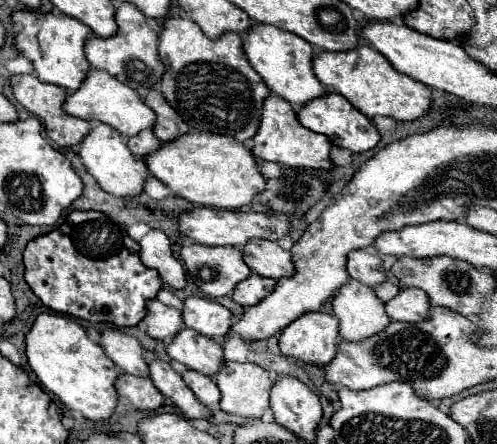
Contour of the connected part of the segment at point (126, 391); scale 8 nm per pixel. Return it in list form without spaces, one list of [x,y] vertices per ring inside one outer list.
[[[121,372],[115,386],[119,396],[133,402],[133,406],[139,410],[157,410],[165,404],[165,396],[153,386],[151,378],[137,378]]]

